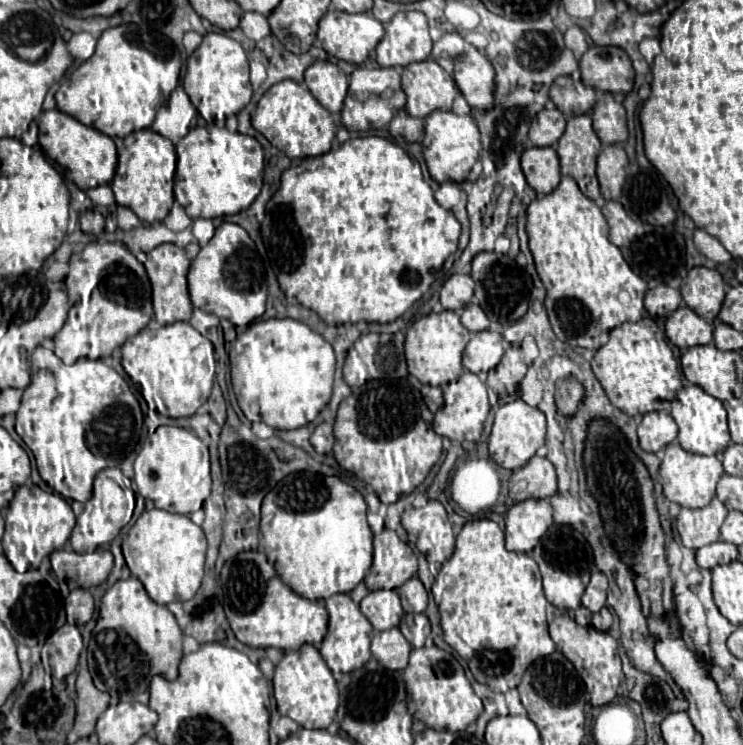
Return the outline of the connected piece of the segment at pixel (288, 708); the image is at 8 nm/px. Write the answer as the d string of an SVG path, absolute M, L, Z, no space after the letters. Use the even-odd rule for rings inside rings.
M304 644L300 650L286 652L274 672L274 698L278 712L292 718L304 728L328 728L338 708L336 680L322 660L320 652L312 644Z

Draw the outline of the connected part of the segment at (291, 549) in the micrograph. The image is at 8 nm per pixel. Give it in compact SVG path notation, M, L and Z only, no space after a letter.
M296 472L280 480L278 486L264 496L260 530L266 544L274 546L274 566L280 580L308 600L326 600L334 594L352 592L366 576L373 561L373 534L366 522L366 502L356 488L348 486L338 476Z

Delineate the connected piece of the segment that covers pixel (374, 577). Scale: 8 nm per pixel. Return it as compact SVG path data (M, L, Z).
M382 530L374 536L374 564L364 578L368 590L394 590L410 580L418 570L418 560L412 548L392 530Z

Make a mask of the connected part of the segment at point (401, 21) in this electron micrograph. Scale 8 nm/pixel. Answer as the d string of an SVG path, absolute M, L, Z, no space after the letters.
M398 12L388 24L386 34L376 46L380 66L406 66L426 60L432 52L428 18L424 12Z

